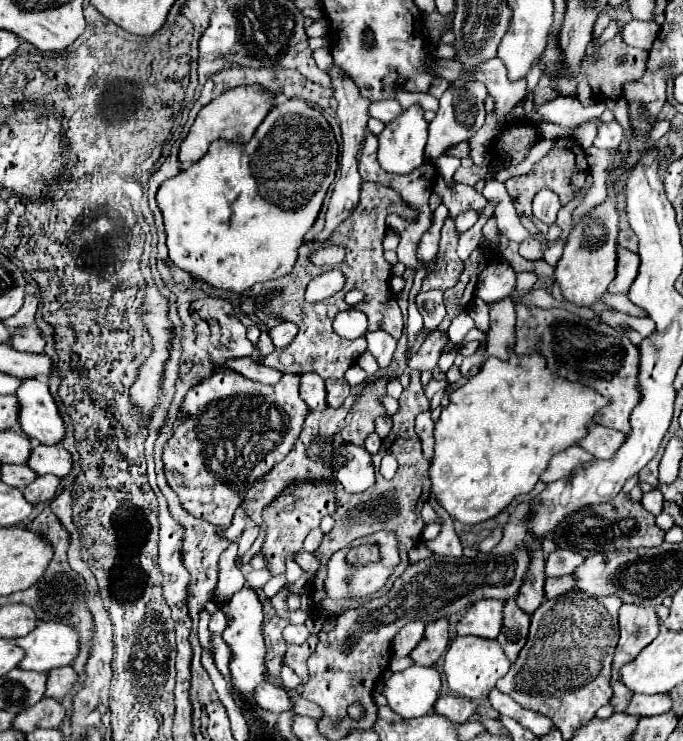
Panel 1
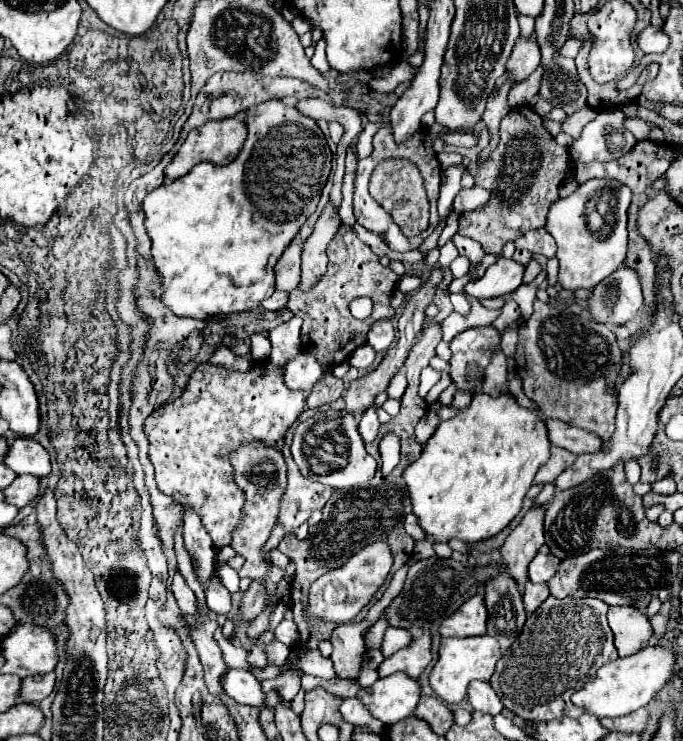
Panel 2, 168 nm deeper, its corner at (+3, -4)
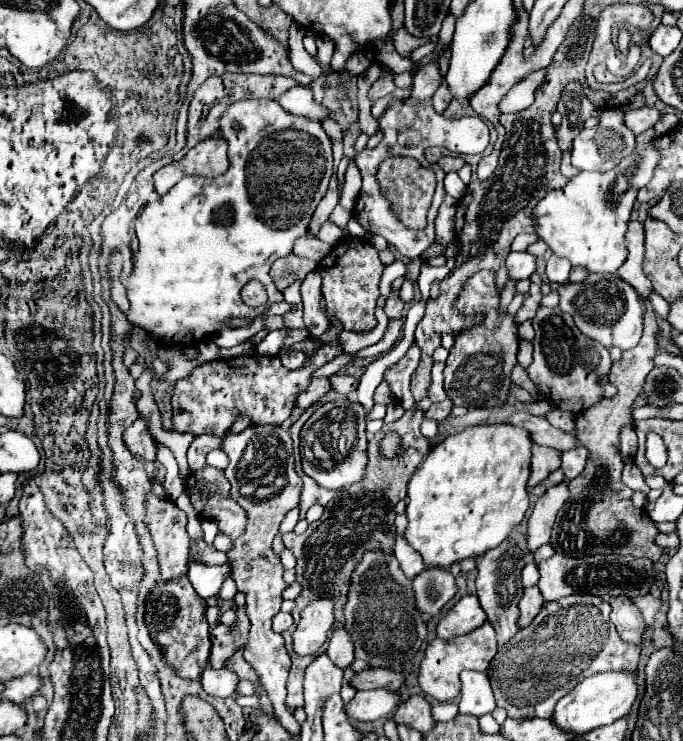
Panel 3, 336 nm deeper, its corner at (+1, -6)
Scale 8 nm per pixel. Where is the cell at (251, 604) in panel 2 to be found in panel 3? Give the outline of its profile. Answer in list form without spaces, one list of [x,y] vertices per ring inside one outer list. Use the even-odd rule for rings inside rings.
[[[244,605],[236,609],[234,625],[212,627],[210,639],[212,639],[210,665],[214,669],[220,669],[238,649],[244,647],[244,643],[248,643],[248,613],[244,613]]]

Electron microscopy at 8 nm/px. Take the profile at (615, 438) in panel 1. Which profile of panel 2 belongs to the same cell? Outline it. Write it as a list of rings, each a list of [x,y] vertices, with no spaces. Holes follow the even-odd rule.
[[[544,419],[548,427],[548,439],[552,445],[568,449],[572,453],[594,453],[602,447],[602,439],[594,433],[586,433],[584,429],[566,425],[558,419]]]

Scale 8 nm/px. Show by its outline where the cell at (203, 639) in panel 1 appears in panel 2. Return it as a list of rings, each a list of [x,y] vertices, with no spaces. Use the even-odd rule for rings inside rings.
[[[176,569],[176,575],[172,579],[172,593],[178,601],[178,607],[182,613],[194,613],[194,607],[196,607],[196,595],[192,593],[192,589],[186,585],[184,577],[178,573]]]

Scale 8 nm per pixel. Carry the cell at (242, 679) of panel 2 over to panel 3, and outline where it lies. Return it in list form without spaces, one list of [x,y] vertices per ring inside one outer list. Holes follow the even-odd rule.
[[[208,667],[202,677],[200,677],[200,683],[204,687],[204,691],[212,697],[236,697],[238,695],[238,683],[240,683],[240,677],[222,667],[222,669],[212,669]]]

